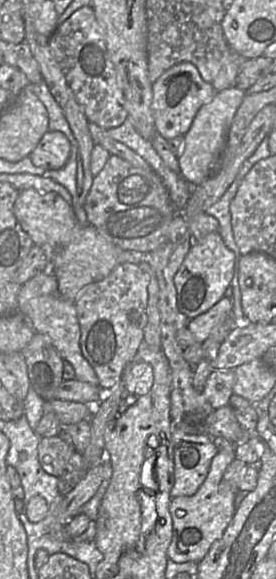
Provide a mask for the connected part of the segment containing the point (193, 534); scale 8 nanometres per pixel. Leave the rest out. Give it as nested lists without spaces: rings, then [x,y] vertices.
[[[219,451],[212,459],[208,475],[198,491],[192,496],[174,497],[169,511],[173,521],[173,536],[167,549],[167,557],[174,562],[193,561],[199,563],[211,545],[222,538],[235,511],[235,498],[239,489],[232,489],[223,480],[227,466],[235,459],[235,451]]]

